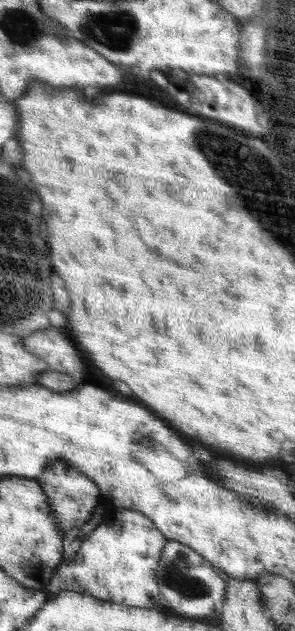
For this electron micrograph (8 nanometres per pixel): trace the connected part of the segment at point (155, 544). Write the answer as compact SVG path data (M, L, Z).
M118 509L112 515L105 514L96 529L82 539L74 557L57 567L44 587L46 597L52 598L61 591L75 591L105 602L152 610L163 603L156 572L167 541L144 514L126 509Z

